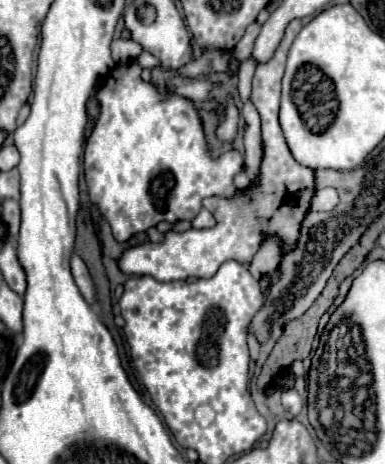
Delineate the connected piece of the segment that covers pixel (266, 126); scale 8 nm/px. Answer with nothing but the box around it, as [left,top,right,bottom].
[119,20,315,282]

